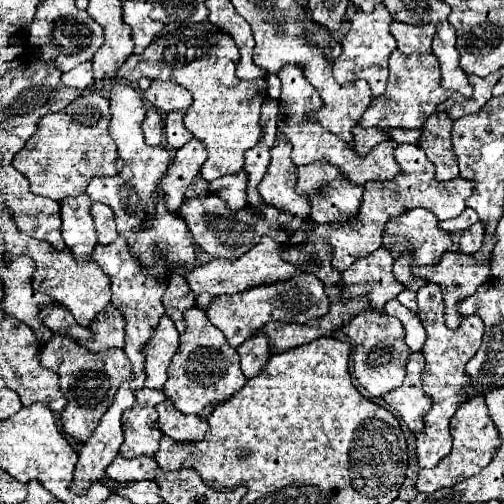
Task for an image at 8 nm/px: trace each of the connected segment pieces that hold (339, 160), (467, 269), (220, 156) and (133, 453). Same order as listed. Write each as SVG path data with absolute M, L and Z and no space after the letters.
M290 63L290 65L284 65L280 69L278 77L282 81L282 95L280 95L282 103L280 103L280 113L278 113L278 127L292 143L292 161L296 165L310 165L314 161L328 161L330 165L340 169L344 179L348 179L354 185L366 185L368 181L392 181L396 177L396 173L400 171L400 165L394 159L394 149L398 147L396 141L390 139L388 143L376 145L366 157L356 155L354 149L348 147L348 143L340 141L330 131L324 131L324 127L320 127L320 123L308 121L306 113L312 107L320 107L320 95L306 81L304 69L300 65Z
M448 251L442 255L438 265L424 265L414 267L416 277L422 277L430 283L436 283L442 287L444 293L444 315L448 327L458 327L462 317L456 311L456 303L464 297L470 297L478 285L488 281L490 275L490 261L480 263L474 259L474 255Z
M174 29L174 33L160 35L154 43L146 47L140 55L130 55L122 67L118 67L116 77L124 81L138 81L140 77L148 79L164 79L174 81L182 87L186 87L194 95L194 103L186 109L184 125L192 131L196 139L200 139L208 147L208 159L200 169L200 177L214 181L224 175L232 175L244 167L244 151L254 147L260 139L260 107L266 99L266 79L254 79L254 81L240 81L236 77L236 65L240 59L240 51L234 43L234 39L220 31L220 29Z
M146 387L136 391L136 401L128 409L128 415L124 415L124 443L120 447L122 457L130 459L140 455L156 455L162 439L156 405L164 399L166 395L162 391L152 391Z

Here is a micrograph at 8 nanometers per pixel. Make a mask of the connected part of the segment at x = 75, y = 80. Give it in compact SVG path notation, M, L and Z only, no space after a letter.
M86 61L86 63L74 67L72 71L64 73L62 79L64 79L64 85L68 85L68 87L88 87L94 81L92 61Z

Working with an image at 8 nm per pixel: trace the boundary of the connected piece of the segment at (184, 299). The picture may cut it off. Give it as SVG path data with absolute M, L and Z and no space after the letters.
M172 273L170 281L168 281L168 287L164 291L162 303L164 303L166 315L172 319L177 331L182 335L186 330L183 312L184 309L196 305L196 293L188 287L184 277L180 277L178 273Z

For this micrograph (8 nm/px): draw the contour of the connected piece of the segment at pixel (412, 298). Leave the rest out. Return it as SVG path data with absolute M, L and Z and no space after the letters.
M404 289L398 297L396 297L404 307L408 307L410 311L414 311L414 313L418 313L418 307L416 307L416 293L412 291L412 289Z

